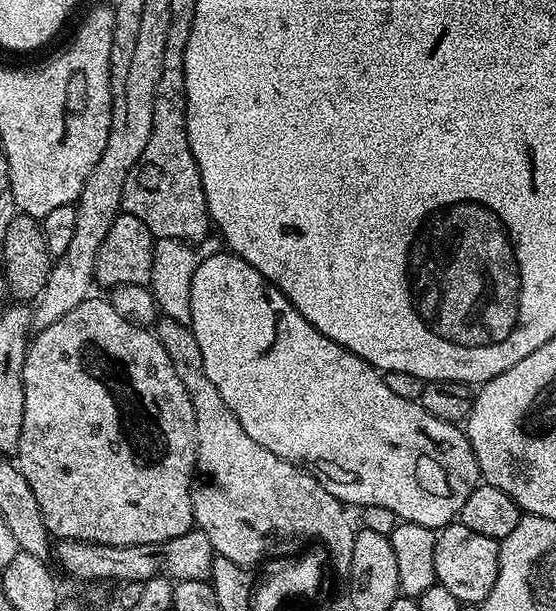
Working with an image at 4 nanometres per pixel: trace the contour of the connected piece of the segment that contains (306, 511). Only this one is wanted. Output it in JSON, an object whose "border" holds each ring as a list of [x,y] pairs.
{"border":[[[162,316],[156,324],[156,335],[160,346],[168,350],[168,358],[172,358],[172,366],[180,382],[184,382],[184,390],[188,390],[188,398],[192,398],[192,410],[196,414],[196,472],[200,483],[193,489],[192,495],[197,531],[208,534],[208,542],[212,542],[217,555],[243,566],[256,563],[265,554],[273,536],[311,536],[311,541],[322,545],[329,553],[332,568],[342,578],[349,577],[356,528],[355,525],[350,525],[350,516],[346,513],[349,512],[347,505],[328,494],[328,490],[324,490],[318,479],[305,468],[272,454],[272,450],[266,450],[264,446],[260,446],[260,442],[252,440],[244,426],[240,426],[236,414],[228,410],[224,398],[220,398],[220,390],[216,390],[212,378],[208,378],[208,373],[204,370],[204,357],[200,355],[200,345],[197,344],[196,334],[189,324],[181,324]]]}

